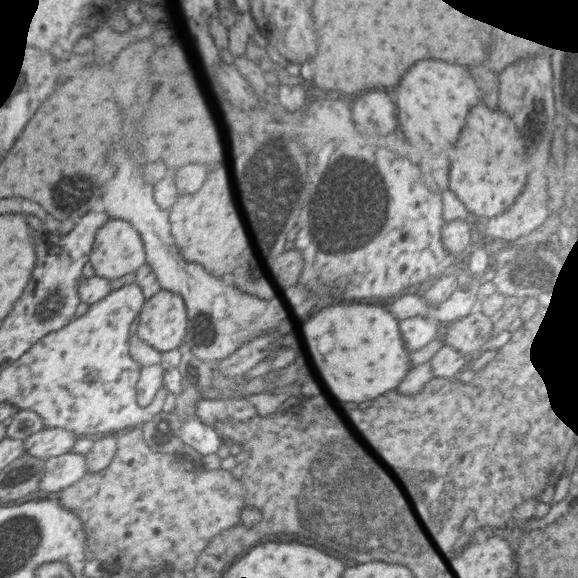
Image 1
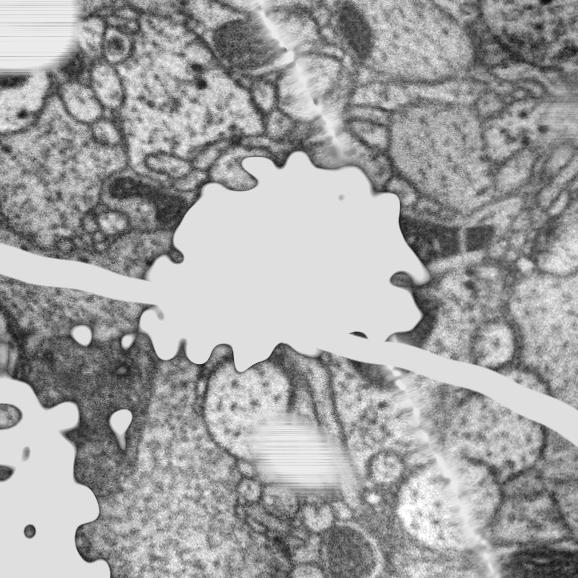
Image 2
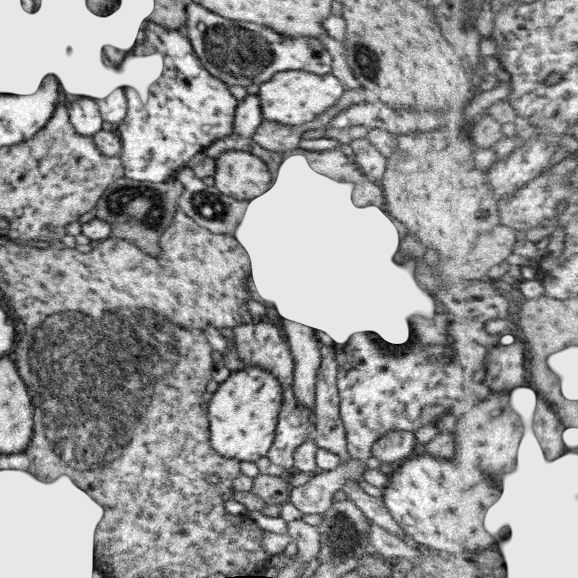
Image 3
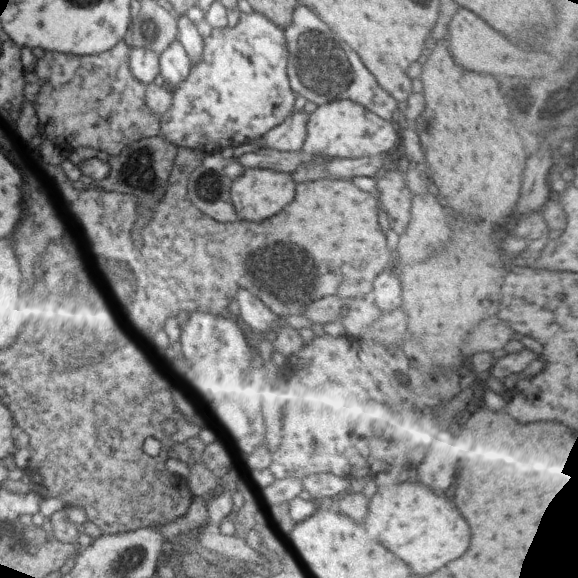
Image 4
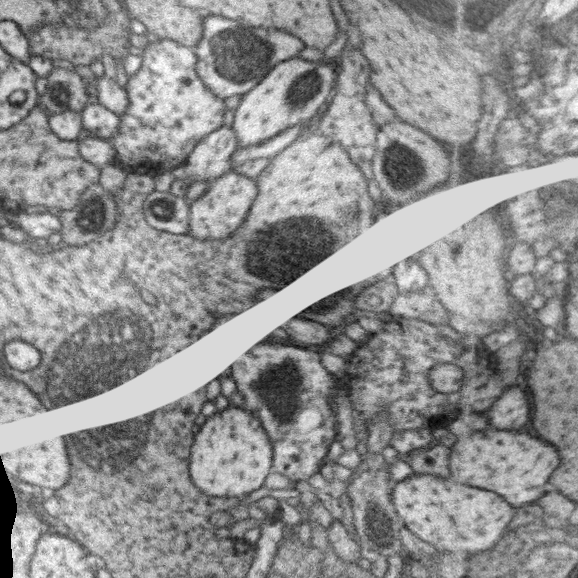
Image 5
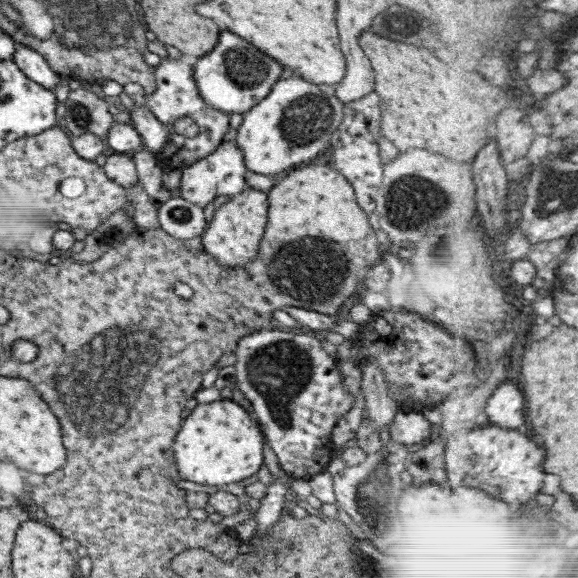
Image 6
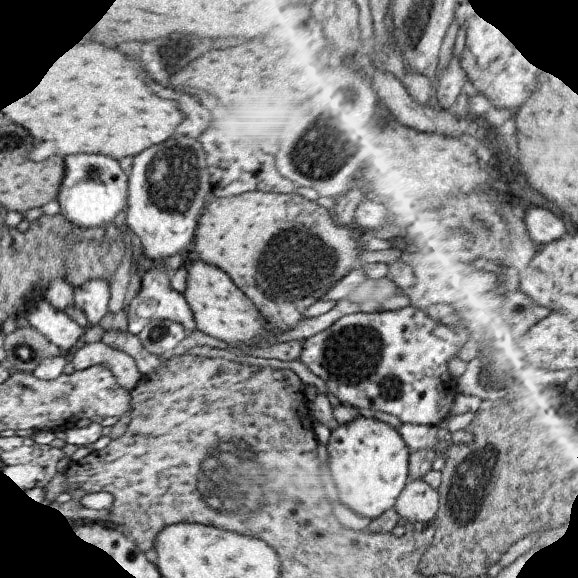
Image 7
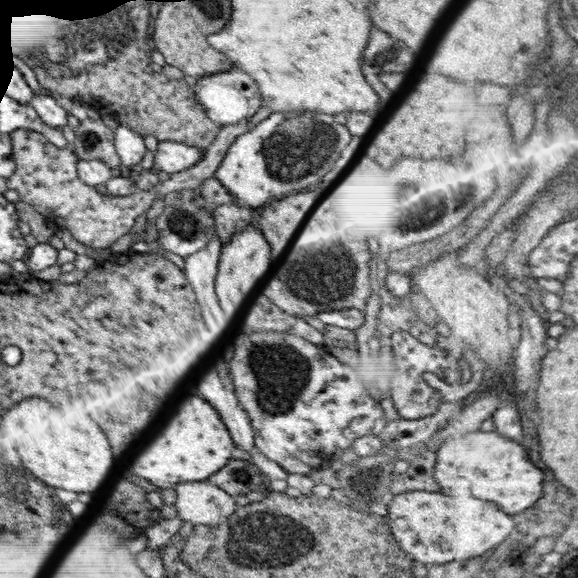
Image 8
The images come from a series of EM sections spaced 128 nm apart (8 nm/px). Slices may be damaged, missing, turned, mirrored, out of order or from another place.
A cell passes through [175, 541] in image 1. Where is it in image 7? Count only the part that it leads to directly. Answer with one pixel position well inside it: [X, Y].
[23, 404]

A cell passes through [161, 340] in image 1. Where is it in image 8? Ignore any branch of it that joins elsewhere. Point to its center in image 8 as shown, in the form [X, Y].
[243, 282]

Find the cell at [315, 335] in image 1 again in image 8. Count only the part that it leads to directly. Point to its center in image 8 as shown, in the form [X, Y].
[184, 440]

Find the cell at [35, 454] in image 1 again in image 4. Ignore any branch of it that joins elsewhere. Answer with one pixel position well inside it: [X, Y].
[175, 64]

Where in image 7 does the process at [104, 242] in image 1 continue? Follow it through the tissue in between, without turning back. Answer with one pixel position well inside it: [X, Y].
[168, 184]

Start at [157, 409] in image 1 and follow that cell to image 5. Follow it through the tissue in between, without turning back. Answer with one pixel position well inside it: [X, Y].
[168, 112]

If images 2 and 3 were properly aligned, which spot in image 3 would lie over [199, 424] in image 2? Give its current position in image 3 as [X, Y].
[204, 417]

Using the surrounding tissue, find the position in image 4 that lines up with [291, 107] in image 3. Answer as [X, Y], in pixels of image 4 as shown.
[343, 132]

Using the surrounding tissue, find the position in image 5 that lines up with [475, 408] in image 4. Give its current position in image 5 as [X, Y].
[532, 337]

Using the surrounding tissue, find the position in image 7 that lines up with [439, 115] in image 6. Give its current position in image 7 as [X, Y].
[279, 70]

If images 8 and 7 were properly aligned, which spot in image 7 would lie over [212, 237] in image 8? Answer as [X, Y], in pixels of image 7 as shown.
[185, 316]

